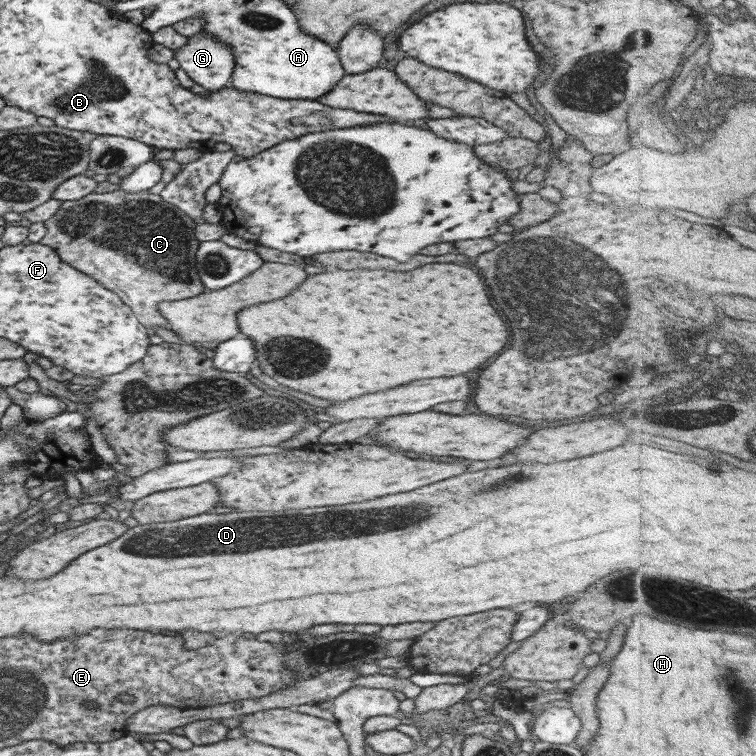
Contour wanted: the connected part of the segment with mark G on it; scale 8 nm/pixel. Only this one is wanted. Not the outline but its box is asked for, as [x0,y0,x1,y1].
[173,32,235,91]

